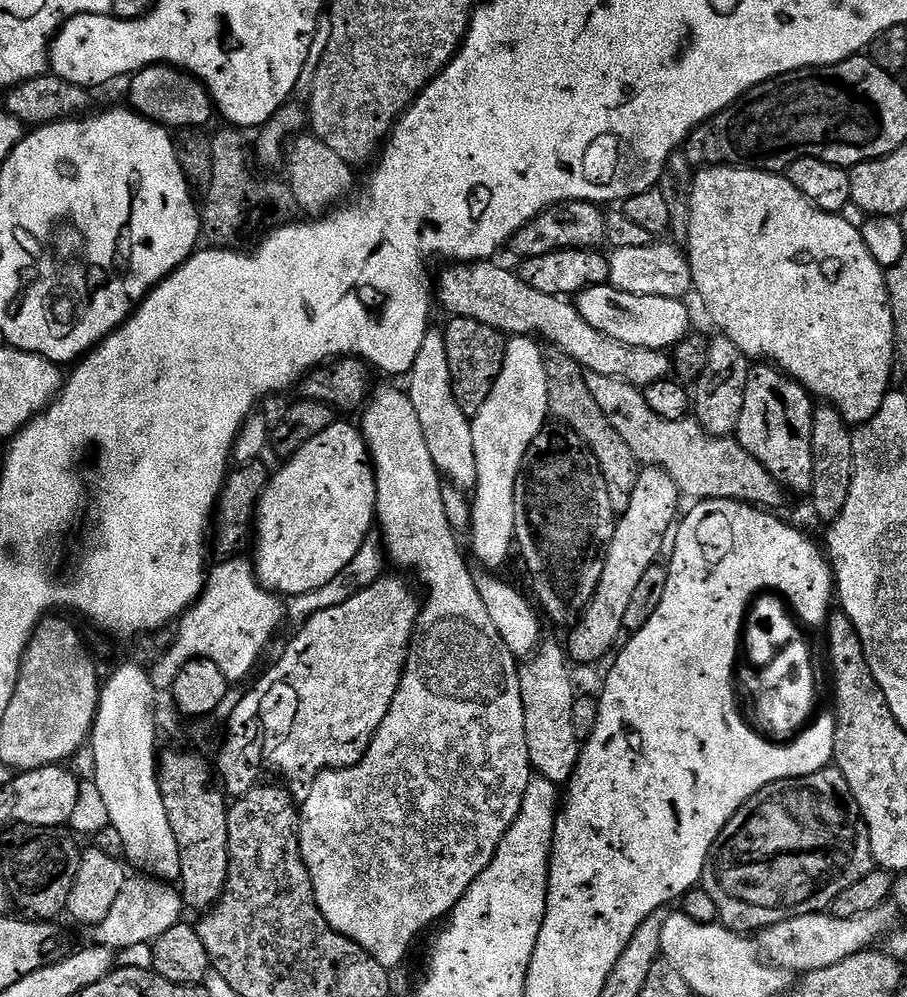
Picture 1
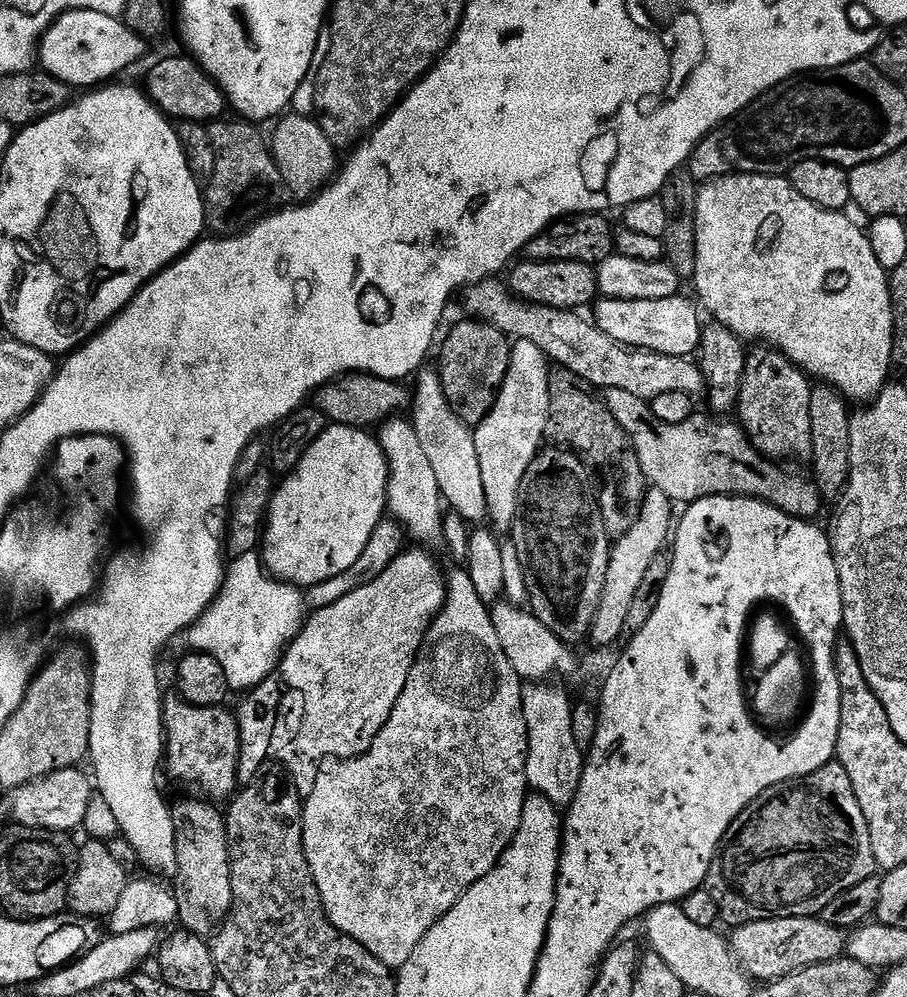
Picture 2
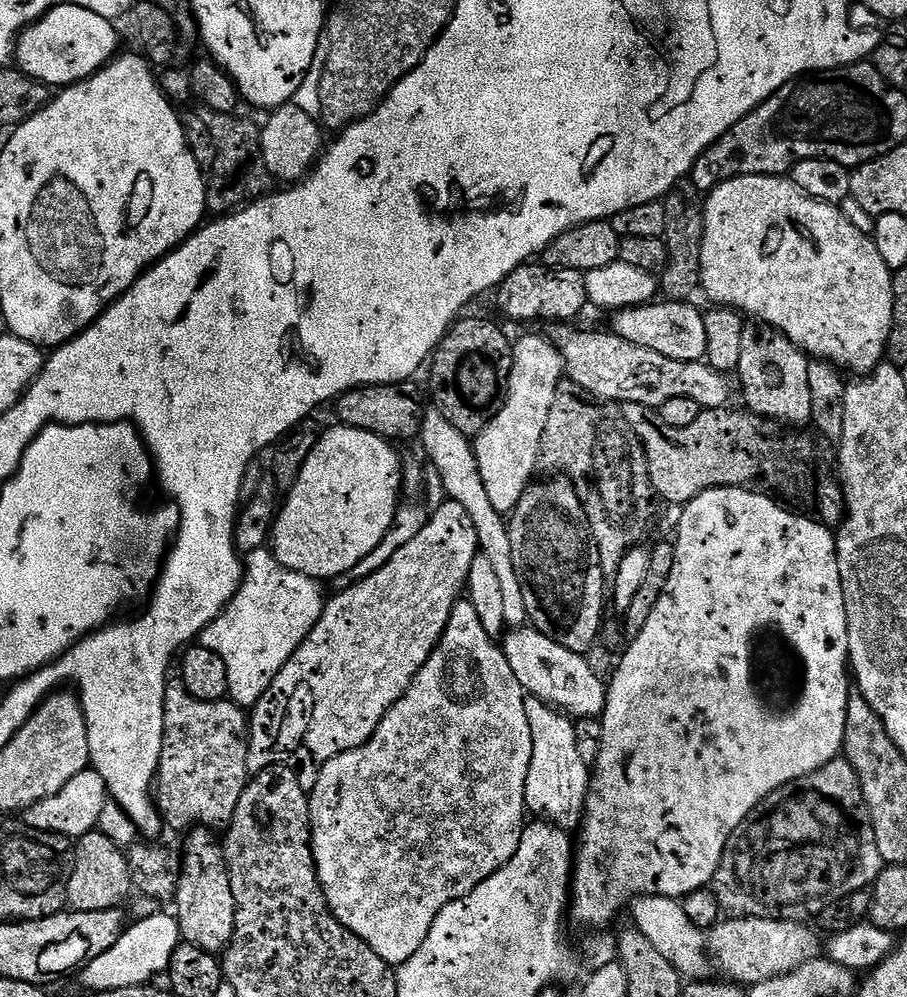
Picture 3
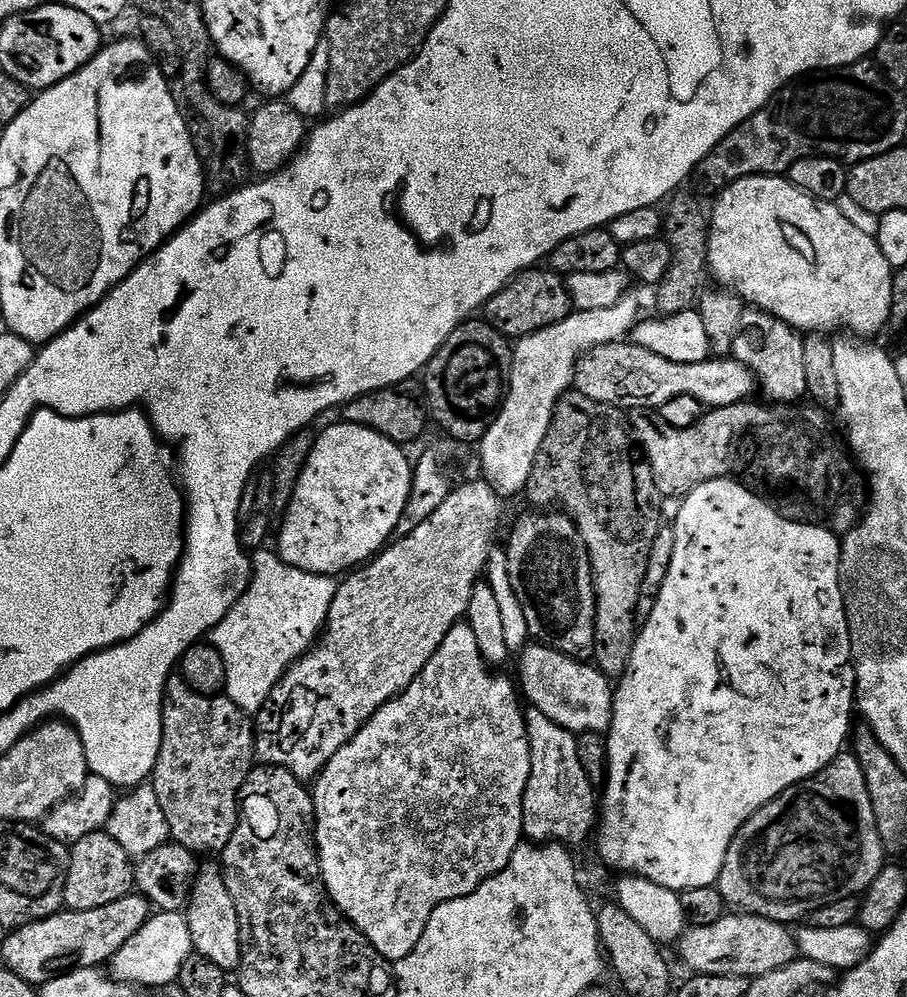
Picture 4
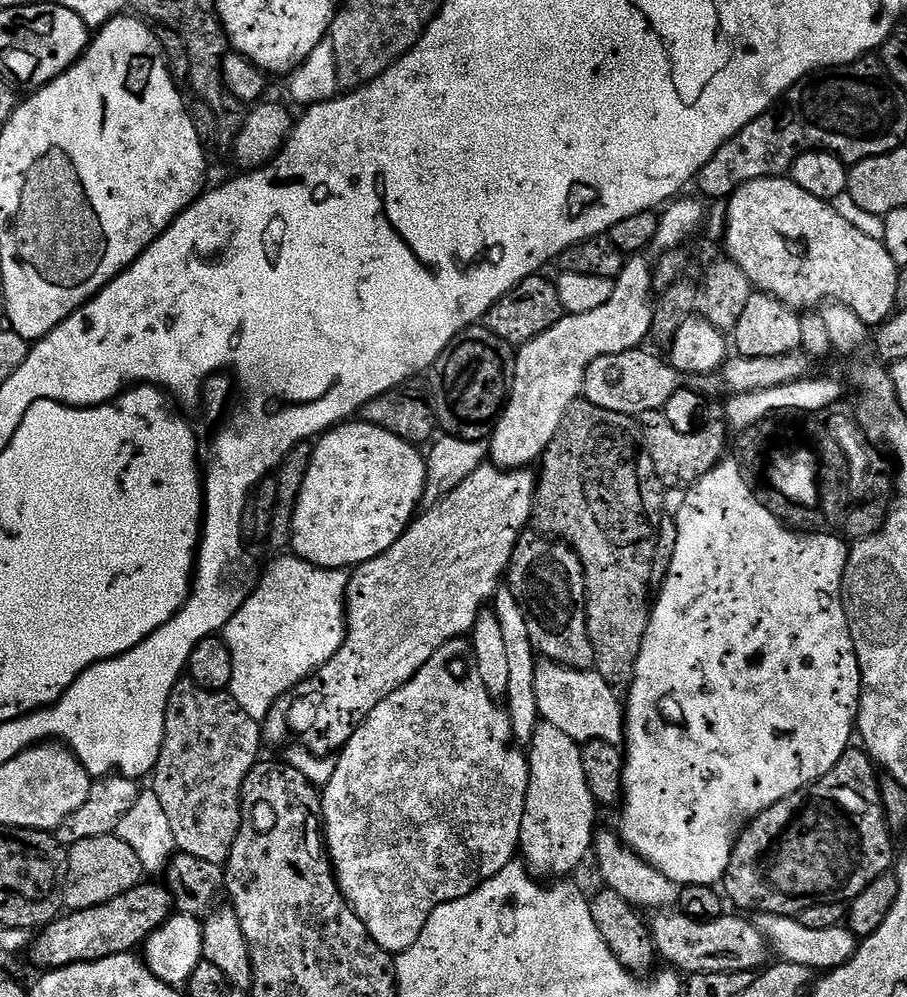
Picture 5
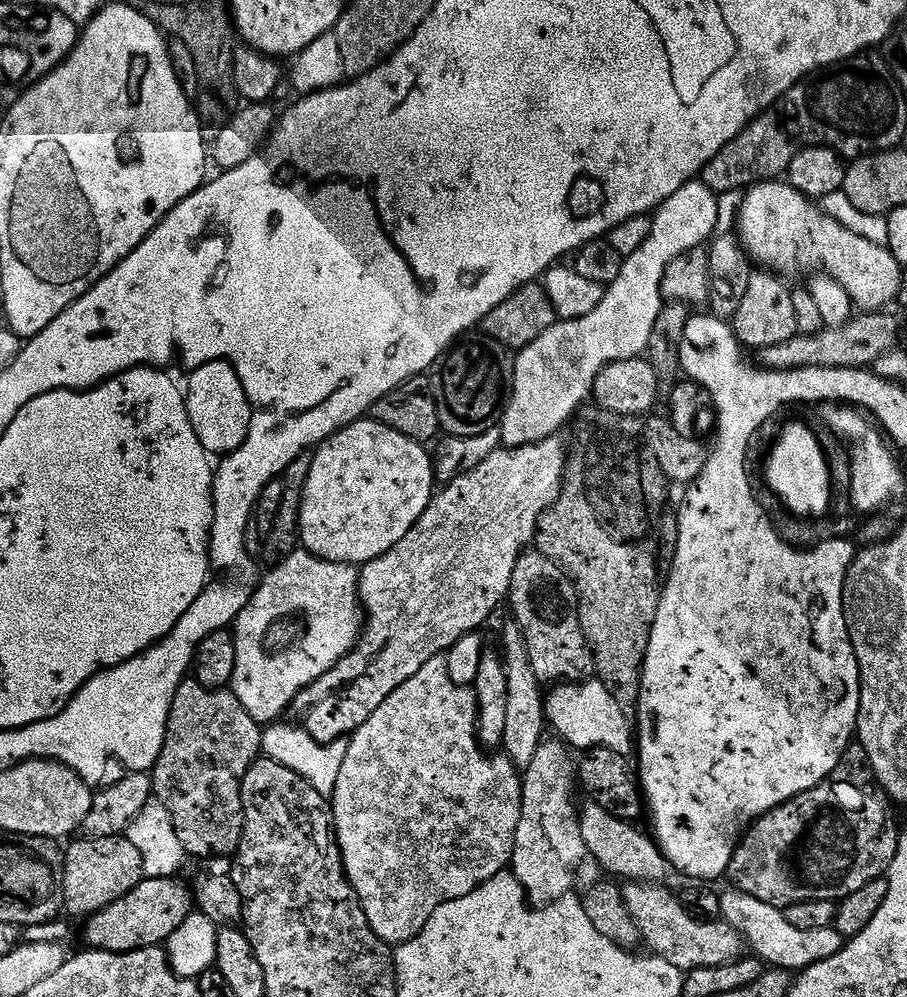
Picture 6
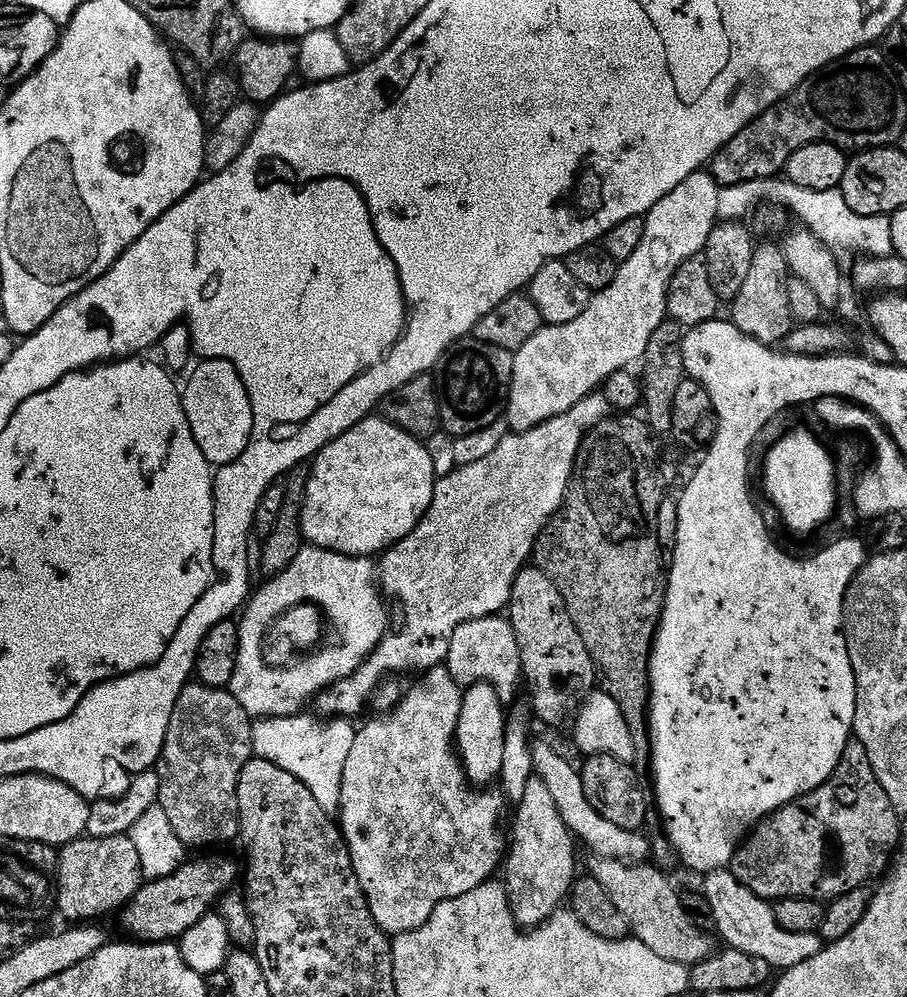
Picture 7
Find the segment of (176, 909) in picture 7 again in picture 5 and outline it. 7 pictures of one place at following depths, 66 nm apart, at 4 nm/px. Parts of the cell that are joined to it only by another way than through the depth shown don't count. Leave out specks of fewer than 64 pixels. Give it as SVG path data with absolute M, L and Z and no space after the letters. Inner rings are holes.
M141 882L126 890L126 894L110 898L110 902L102 902L102 906L61 915L33 939L30 945L33 962L41 964L41 969L51 970L112 955L135 953L150 934L154 934L154 930L162 927L173 915L172 895L167 887L159 886Z

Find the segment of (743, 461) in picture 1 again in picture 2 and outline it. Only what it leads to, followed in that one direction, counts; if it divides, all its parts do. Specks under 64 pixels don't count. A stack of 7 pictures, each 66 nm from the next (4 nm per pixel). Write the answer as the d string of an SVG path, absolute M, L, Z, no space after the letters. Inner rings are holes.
M607 389L603 393L604 405L614 414L618 426L626 430L634 450L638 454L638 462L642 466L642 474L645 481L651 487L662 490L677 505L687 506L702 498L711 496L751 496L753 500L761 500L786 514L790 514L799 520L809 522L817 519L820 507L826 504L823 496L816 489L815 483L804 476L795 476L787 472L787 467L773 462L767 456L763 456L752 440L746 435L739 423L728 421L728 418L713 418L711 415L700 416L694 414L686 422L671 424L654 418L654 410L651 403L642 398L634 398L634 394L626 394L626 390Z

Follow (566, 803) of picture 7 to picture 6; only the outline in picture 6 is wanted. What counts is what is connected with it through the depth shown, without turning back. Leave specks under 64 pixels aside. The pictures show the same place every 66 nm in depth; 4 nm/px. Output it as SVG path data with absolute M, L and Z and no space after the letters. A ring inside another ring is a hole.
M591 802L585 805L578 812L582 842L586 842L588 856L612 875L609 877L620 882L663 881L664 871L669 871L670 865L647 831L639 832L635 823L614 818L614 814L602 810L602 806Z

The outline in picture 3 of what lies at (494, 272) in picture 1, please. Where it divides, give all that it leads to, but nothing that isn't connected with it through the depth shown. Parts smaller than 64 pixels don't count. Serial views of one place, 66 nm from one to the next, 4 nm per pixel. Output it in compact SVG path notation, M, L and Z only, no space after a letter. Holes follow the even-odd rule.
M560 322L555 325L556 328L550 333L550 339L556 345L556 349L560 352L560 357L564 359L564 371L567 379L573 380L578 386L582 386L582 390L586 390L597 400L605 402L615 402L617 405L622 404L641 404L653 410L659 410L662 402L666 402L670 398L694 398L694 402L698 402L700 409L705 408L723 408L729 403L728 400L732 396L732 388L728 385L729 377L721 372L719 368L712 368L704 360L691 360L690 362L682 362L678 358L666 358L662 354L658 354L654 350L646 350L642 346L634 346L634 342L626 342L626 338L616 335L615 331L608 330L608 332L583 332L580 328L572 328L576 326L569 326L567 323Z

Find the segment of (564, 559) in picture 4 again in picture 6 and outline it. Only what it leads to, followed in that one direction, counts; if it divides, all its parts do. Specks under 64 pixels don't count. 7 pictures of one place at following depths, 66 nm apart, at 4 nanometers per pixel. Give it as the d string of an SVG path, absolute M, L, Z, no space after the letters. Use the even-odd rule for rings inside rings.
M525 550L518 558L518 562L514 566L514 574L510 578L510 590L508 591L507 603L512 604L512 616L511 619L522 630L524 635L524 641L528 647L528 653L530 654L530 666L534 666L534 674L537 679L540 680L541 685L552 686L557 682L583 682L593 675L594 665L592 663L592 651L590 646L586 642L586 638L582 634L582 626L580 625L580 619L578 618L578 610L576 609L576 587L572 585L568 575L563 572L562 569L550 558L546 558L540 552L535 550Z

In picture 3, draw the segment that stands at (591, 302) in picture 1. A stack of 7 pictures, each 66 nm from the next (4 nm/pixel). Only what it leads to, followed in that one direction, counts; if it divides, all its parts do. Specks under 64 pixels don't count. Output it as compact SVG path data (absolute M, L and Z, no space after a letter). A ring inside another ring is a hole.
M649 302L634 308L619 309L615 313L616 335L626 338L626 342L634 342L634 346L654 350L666 358L678 358L682 362L704 360L706 326L701 309L696 309L692 302L660 303Z

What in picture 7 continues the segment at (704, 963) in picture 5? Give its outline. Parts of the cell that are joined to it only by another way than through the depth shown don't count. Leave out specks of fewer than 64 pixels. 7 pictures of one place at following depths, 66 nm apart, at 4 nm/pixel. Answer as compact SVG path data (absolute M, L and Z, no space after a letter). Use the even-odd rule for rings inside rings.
M599 858L591 862L590 874L602 882L602 886L606 886L606 894L610 894L614 906L622 910L631 935L650 946L654 954L667 958L669 962L689 966L700 964L713 955L711 938L704 933L705 929L701 925L695 924L686 914L680 901L681 893L672 889L671 882L664 877L667 875L659 867L648 862L627 864L621 860Z

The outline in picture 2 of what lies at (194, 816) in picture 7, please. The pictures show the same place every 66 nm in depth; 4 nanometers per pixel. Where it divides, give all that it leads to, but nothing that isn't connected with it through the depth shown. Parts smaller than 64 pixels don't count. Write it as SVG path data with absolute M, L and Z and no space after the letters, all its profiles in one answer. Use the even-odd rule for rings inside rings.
M179 694L171 695L165 695L162 700L166 772L168 768L169 774L178 783L193 788L197 797L209 802L227 801L237 791L236 779L242 773L239 719L233 713L231 716L227 707L194 706L183 700Z

